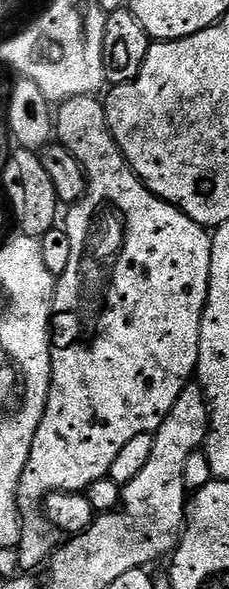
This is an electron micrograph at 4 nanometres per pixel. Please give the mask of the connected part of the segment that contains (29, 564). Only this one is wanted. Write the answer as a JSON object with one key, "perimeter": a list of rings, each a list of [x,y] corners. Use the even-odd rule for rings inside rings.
{"perimeter":[[[79,96],[64,100],[60,103],[57,113],[53,118],[53,134],[57,139],[58,145],[61,145],[71,153],[75,159],[81,164],[81,168],[87,174],[87,191],[83,194],[83,199],[76,202],[74,206],[66,211],[67,222],[65,228],[69,232],[69,240],[73,243],[71,245],[71,258],[69,265],[65,268],[65,272],[58,278],[55,284],[55,303],[53,304],[53,314],[51,315],[51,363],[53,364],[53,376],[51,377],[51,387],[49,388],[49,404],[45,404],[45,420],[41,420],[41,428],[37,428],[37,436],[33,436],[33,452],[29,452],[29,464],[25,464],[25,472],[21,472],[21,484],[19,485],[19,512],[21,515],[21,523],[23,526],[23,535],[17,547],[17,555],[19,554],[19,562],[24,566],[24,571],[35,572],[39,565],[46,563],[51,555],[57,549],[57,531],[54,526],[47,520],[47,515],[41,509],[46,503],[50,494],[55,494],[59,490],[65,492],[86,492],[86,490],[93,485],[97,480],[108,477],[113,468],[113,460],[117,460],[117,452],[121,452],[121,448],[125,448],[125,444],[129,440],[133,440],[133,436],[141,436],[142,434],[154,434],[156,430],[161,428],[161,424],[165,420],[165,416],[169,416],[169,412],[173,412],[173,404],[177,404],[177,396],[181,396],[183,389],[192,385],[193,379],[196,377],[199,369],[199,337],[201,336],[201,320],[203,319],[203,309],[207,306],[207,293],[209,292],[209,264],[211,263],[211,234],[201,224],[197,224],[189,216],[185,216],[185,212],[181,212],[178,206],[170,206],[165,200],[161,200],[153,191],[146,186],[133,172],[133,168],[125,160],[125,156],[121,152],[121,148],[113,140],[111,129],[107,123],[107,113],[103,106],[103,102],[95,96]]]}

